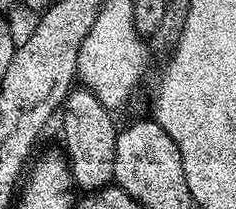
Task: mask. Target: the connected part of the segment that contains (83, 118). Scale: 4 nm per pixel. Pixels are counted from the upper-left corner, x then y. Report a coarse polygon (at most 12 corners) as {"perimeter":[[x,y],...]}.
{"perimeter":[[86,88],[61,107],[71,181],[90,192],[115,181],[117,125]]}

